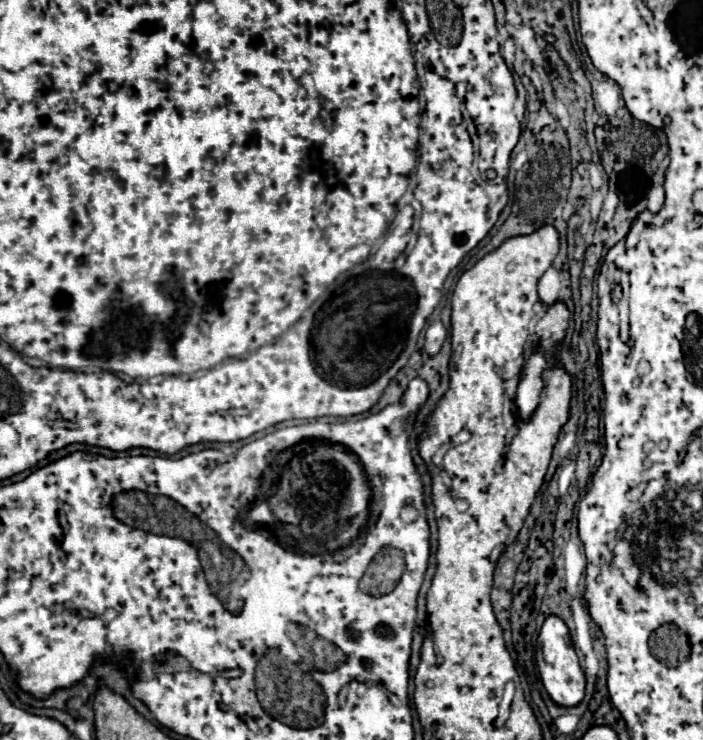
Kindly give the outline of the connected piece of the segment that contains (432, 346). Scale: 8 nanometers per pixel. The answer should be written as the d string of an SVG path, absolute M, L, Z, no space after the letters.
M440 320L432 322L425 334L424 350L429 356L436 355L442 348L444 340L447 339L448 330L442 326Z

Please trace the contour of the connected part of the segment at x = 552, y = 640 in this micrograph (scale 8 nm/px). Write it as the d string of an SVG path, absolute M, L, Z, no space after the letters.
M548 616L538 634L538 652L536 666L542 678L542 684L550 698L560 706L576 706L584 698L584 672L580 668L578 656L574 652L570 632L558 616Z

